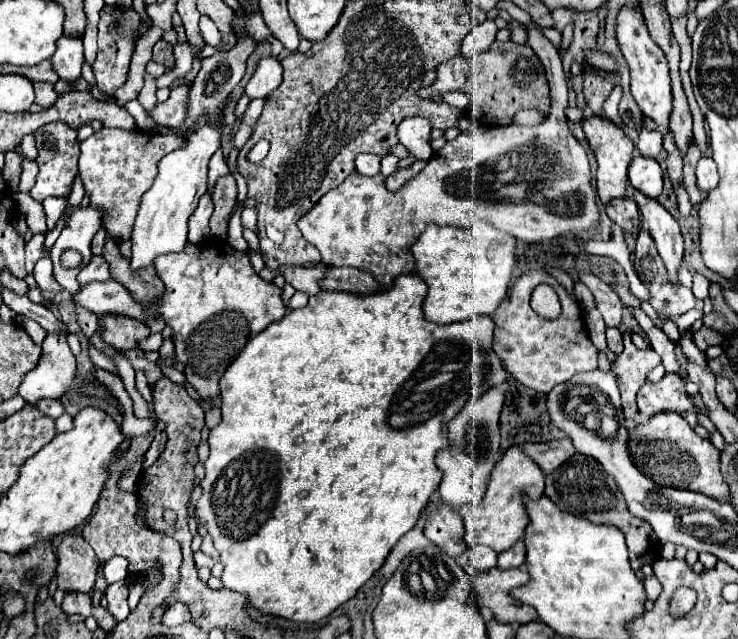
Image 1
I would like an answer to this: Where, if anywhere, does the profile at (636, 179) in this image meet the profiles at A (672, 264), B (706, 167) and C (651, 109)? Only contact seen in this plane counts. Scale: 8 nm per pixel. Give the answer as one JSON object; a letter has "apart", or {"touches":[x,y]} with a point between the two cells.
{"A":{"touches":[646,195]},"B":"apart","C":"apart"}

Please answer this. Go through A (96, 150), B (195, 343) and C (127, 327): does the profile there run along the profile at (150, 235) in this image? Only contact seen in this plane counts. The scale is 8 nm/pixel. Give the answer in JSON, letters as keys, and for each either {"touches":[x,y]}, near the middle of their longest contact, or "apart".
{"A":{"touches":[153,183]},"B":{"touches":[169,253]},"C":"apart"}

